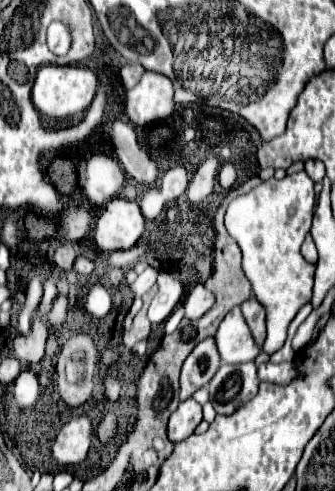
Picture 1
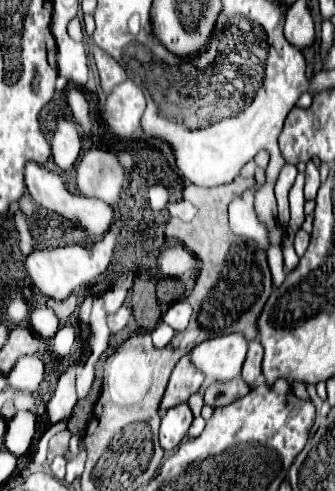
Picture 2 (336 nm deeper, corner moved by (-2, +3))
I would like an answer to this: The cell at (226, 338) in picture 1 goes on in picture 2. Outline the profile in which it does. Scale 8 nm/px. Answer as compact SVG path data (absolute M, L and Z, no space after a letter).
M242 333L208 339L192 349L192 363L212 381L228 381L242 371L246 339Z

